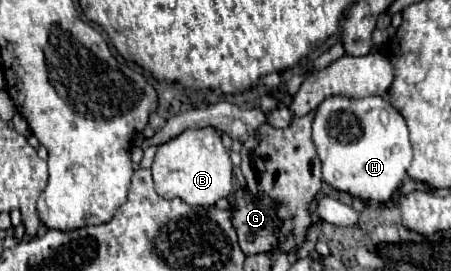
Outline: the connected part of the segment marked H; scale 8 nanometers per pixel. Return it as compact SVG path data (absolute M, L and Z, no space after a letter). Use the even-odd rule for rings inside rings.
M376 95L376 97L364 97L364 99L344 99L344 97L328 97L328 99L324 99L320 105L318 105L318 109L316 109L316 115L314 115L314 121L312 121L312 141L314 141L314 145L316 145L316 153L318 153L318 157L320 157L320 161L322 161L322 177L324 177L324 181L328 183L328 185L332 185L334 189L338 189L338 191L342 191L342 193L348 193L348 195L352 195L352 197L360 197L360 199L372 199L372 201L388 201L390 197L392 197L392 193L400 187L400 183L404 181L404 177L406 177L406 169L410 167L410 161L412 161L412 145L410 145L410 141L408 141L408 129L406 129L406 121L402 119L402 115L388 103L388 99L384 99L384 97L380 97L380 95ZM354 107L354 115L356 115L356 119L358 119L358 123L360 123L360 137L358 137L358 143L342 143L342 141L338 141L340 137L336 137L336 131L334 131L334 135L330 133L330 117L332 115L336 115L336 113L340 113L340 111L350 111Z

